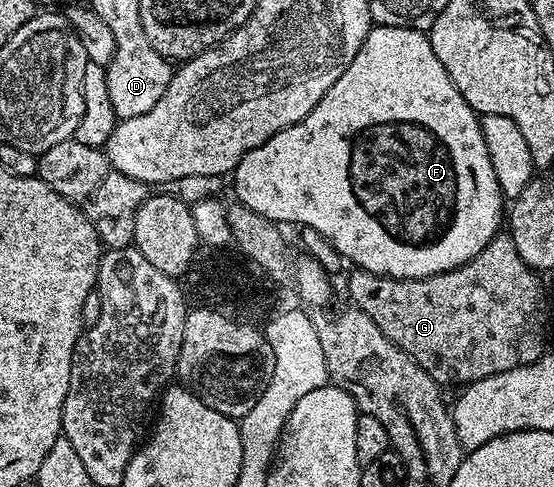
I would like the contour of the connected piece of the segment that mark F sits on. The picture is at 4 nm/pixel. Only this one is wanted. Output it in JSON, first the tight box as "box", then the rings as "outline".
{"box":[230,25,506,278],"outline":[[[373,25],[362,48],[358,48],[358,56],[354,56],[346,72],[334,80],[334,88],[318,100],[316,107],[301,122],[270,136],[266,144],[258,144],[258,148],[246,152],[230,181],[236,189],[235,201],[239,205],[277,224],[305,222],[310,229],[317,230],[342,257],[349,258],[353,267],[380,274],[383,278],[425,278],[458,268],[478,256],[478,252],[482,252],[482,248],[486,248],[486,244],[501,233],[506,218],[506,199],[498,188],[498,176],[494,176],[494,164],[490,164],[490,152],[486,152],[486,140],[482,140],[482,128],[476,111],[466,104],[462,92],[454,88],[454,80],[450,80],[446,68],[442,68],[442,60],[434,56],[427,33],[397,26]]]}

